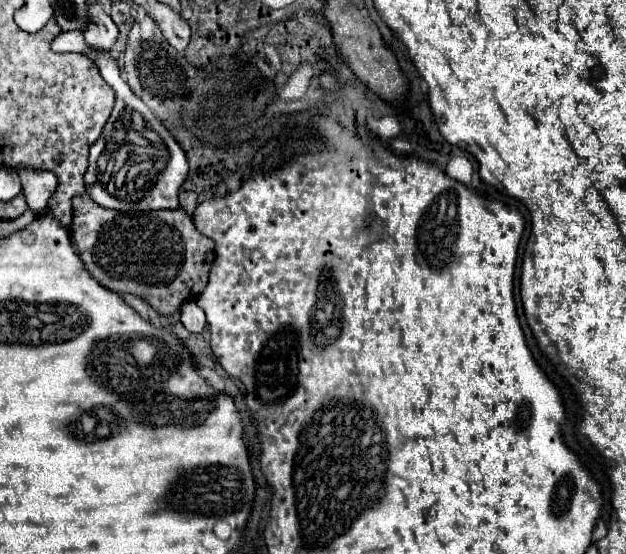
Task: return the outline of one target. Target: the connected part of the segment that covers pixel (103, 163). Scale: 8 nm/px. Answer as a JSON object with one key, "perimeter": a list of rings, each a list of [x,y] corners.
{"perimeter":[[[80,29],[66,31],[56,37],[52,43],[56,53],[82,53],[88,55],[104,81],[116,93],[114,111],[100,135],[100,139],[90,147],[90,167],[86,171],[86,187],[88,195],[106,209],[116,211],[160,211],[160,209],[178,209],[178,189],[182,187],[188,173],[188,159],[182,147],[174,141],[174,137],[164,129],[164,125],[152,115],[150,109],[136,97],[128,83],[120,75],[118,61],[110,55],[110,51],[92,49],[84,41],[84,33]]]}

